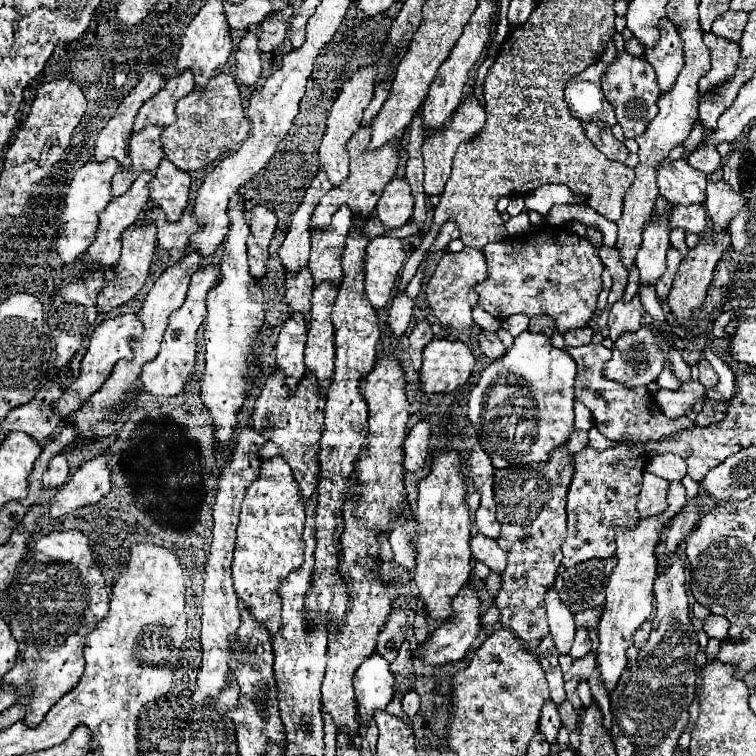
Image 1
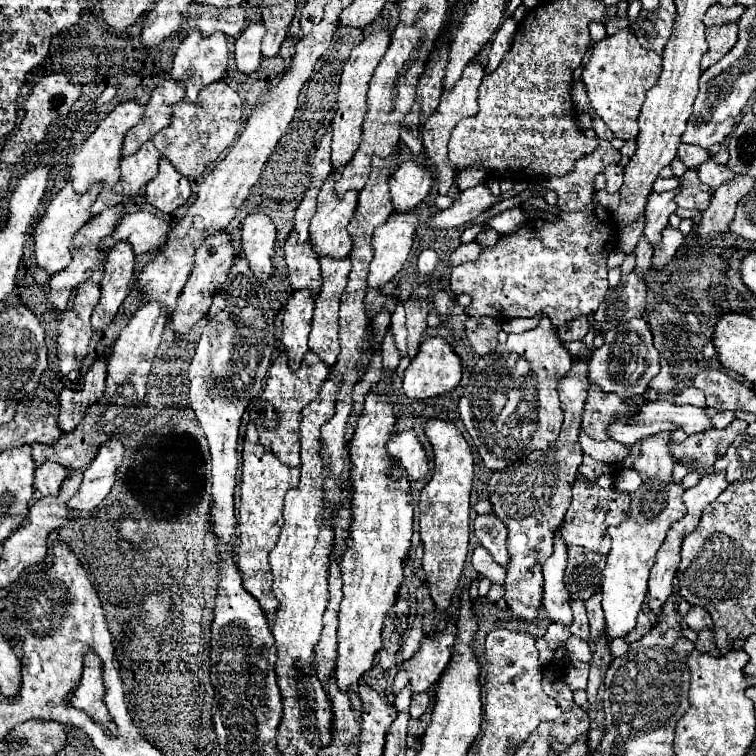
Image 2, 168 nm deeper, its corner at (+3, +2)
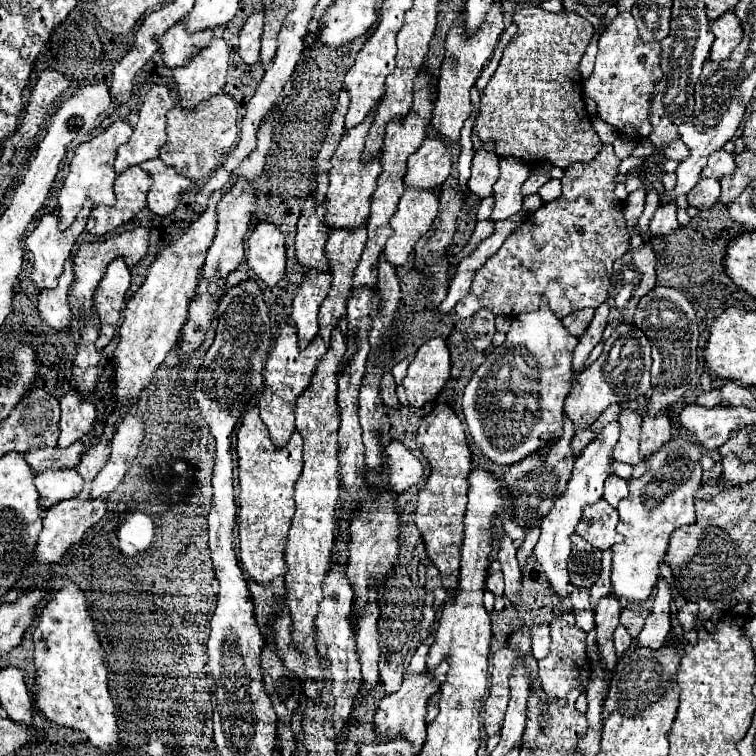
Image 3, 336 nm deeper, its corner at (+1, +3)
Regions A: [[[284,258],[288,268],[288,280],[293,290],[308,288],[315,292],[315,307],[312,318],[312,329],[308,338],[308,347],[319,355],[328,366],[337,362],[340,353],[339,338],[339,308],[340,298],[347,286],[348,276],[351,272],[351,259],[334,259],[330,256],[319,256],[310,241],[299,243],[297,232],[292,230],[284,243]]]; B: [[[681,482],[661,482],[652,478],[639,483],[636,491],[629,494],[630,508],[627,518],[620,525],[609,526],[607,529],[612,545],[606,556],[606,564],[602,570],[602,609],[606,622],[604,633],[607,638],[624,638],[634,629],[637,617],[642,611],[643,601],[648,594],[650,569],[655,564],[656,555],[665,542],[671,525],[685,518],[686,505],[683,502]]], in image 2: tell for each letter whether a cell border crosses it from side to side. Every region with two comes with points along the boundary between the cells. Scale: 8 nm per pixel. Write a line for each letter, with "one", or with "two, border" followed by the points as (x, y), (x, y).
A: two, border (320, 256), (318, 262), (322, 282), (319, 290), (315, 293)
B: one

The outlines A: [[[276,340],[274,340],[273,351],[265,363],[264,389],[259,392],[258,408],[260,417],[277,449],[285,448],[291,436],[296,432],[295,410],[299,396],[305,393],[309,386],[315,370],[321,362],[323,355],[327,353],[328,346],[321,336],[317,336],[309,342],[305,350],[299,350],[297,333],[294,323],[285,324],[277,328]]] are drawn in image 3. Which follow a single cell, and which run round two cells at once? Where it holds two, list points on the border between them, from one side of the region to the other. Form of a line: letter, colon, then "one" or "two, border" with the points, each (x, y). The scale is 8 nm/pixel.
A: one

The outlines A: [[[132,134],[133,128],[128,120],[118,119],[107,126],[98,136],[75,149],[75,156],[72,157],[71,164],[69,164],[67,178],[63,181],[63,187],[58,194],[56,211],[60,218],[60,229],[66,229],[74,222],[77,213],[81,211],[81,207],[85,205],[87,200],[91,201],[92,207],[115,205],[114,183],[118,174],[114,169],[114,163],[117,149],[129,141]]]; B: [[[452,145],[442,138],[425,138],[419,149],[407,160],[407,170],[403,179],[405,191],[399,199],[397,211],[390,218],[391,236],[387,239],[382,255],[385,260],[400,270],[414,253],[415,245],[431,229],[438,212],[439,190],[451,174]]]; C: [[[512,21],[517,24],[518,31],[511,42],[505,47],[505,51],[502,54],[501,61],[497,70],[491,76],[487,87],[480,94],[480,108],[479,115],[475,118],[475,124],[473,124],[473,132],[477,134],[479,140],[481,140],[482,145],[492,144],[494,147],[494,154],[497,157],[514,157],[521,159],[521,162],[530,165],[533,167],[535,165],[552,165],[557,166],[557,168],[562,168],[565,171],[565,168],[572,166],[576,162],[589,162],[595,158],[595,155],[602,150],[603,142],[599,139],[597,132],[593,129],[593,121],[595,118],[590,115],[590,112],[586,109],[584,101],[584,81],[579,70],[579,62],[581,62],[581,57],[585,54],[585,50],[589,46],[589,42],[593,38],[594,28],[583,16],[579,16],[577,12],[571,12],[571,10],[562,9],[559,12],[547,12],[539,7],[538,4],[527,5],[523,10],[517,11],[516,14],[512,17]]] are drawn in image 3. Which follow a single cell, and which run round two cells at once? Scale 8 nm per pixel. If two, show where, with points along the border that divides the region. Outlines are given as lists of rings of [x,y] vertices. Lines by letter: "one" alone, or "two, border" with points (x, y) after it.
A: one
B: two, border (405, 187), (421, 189), (436, 191)
C: one

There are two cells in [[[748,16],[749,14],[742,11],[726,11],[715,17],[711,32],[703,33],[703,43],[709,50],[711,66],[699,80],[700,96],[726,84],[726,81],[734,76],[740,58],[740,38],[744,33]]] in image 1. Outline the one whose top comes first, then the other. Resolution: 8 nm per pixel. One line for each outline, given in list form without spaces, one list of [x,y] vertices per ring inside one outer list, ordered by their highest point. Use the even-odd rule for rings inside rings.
[[[742,11],[737,13],[721,13],[720,16],[715,17],[714,23],[712,23],[711,33],[718,35],[718,37],[732,41],[734,44],[740,43],[740,38],[744,33],[744,27],[748,21],[749,14]]]
[[[703,33],[703,43],[709,50],[710,69],[699,80],[700,96],[706,95],[719,85],[726,84],[734,76],[740,58],[740,46],[718,37],[714,33]]]

